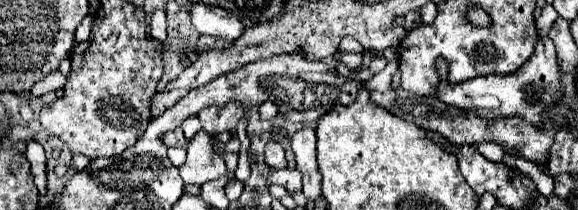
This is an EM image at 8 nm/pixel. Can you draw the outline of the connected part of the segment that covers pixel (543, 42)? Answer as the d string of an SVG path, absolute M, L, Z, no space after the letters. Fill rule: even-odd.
M541 37L535 47L535 53L517 73L511 73L507 77L505 75L475 77L463 83L449 83L447 79L441 79L435 87L435 97L453 107L475 109L481 115L489 115L489 119L516 116L529 119L531 123L531 119L539 119L539 111L543 111L543 107L551 107L551 103L557 103L561 99L555 47L549 41L549 37Z

